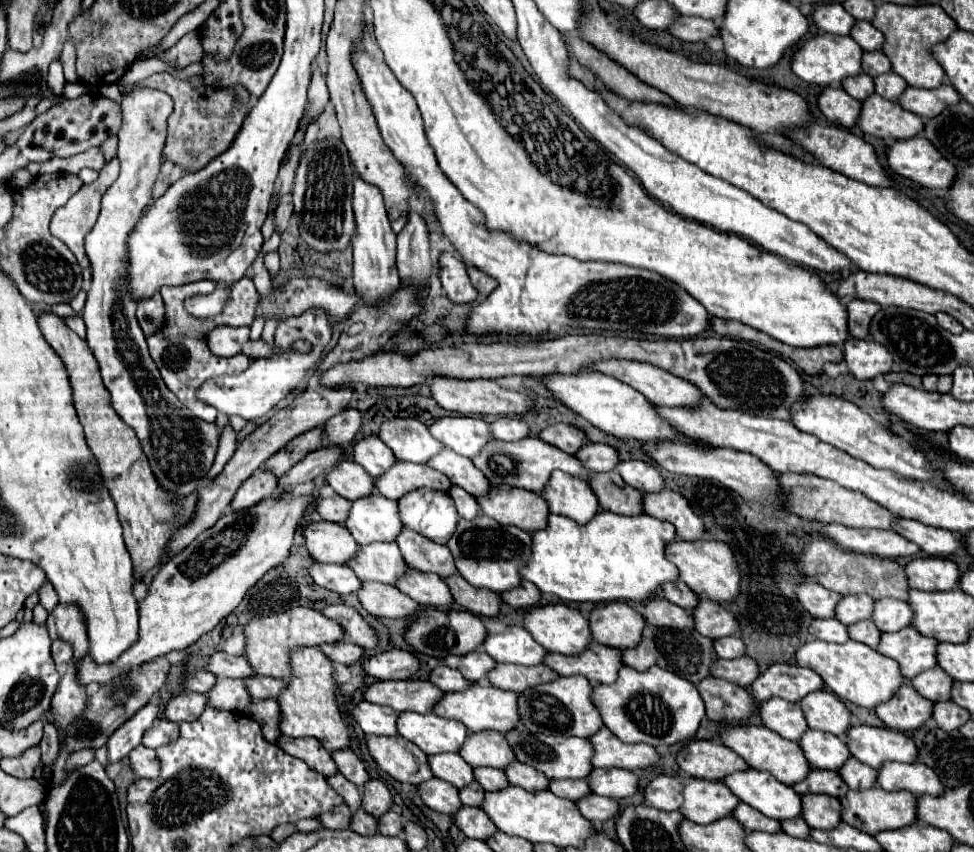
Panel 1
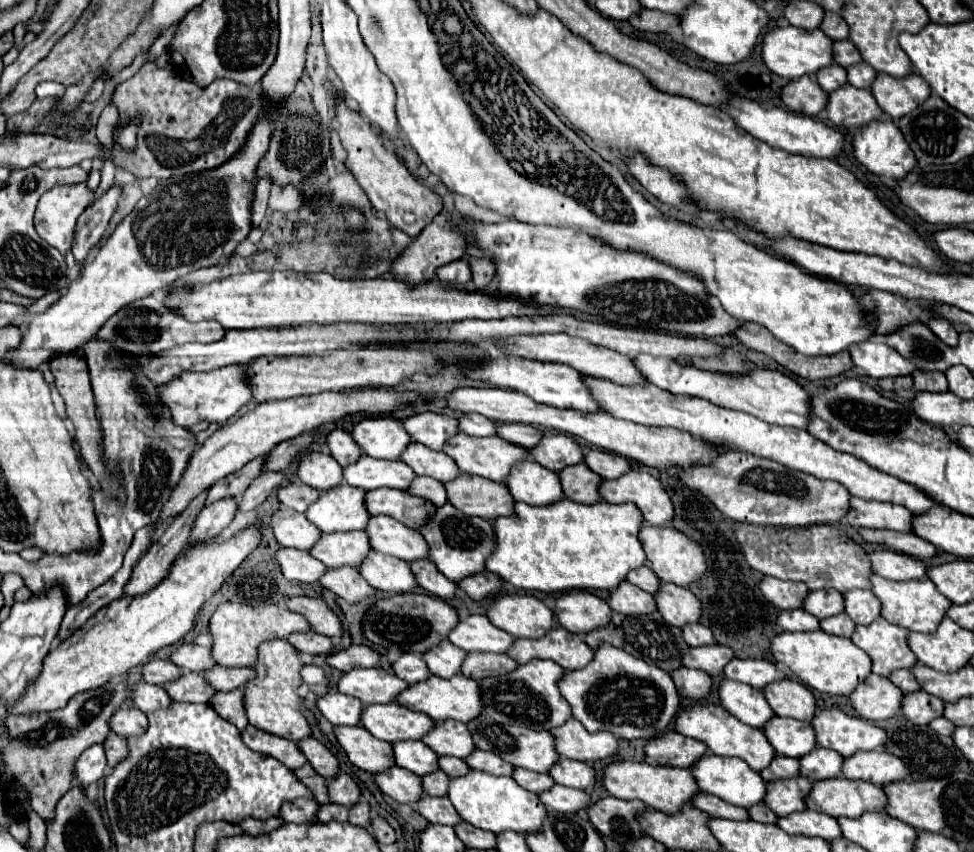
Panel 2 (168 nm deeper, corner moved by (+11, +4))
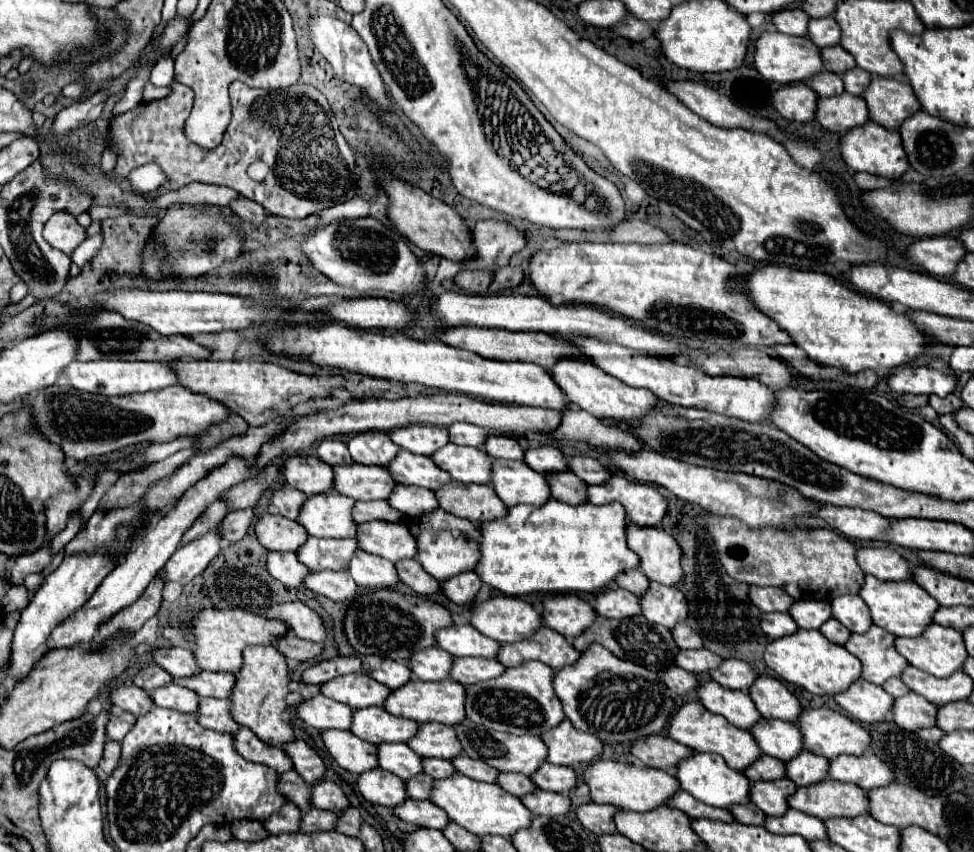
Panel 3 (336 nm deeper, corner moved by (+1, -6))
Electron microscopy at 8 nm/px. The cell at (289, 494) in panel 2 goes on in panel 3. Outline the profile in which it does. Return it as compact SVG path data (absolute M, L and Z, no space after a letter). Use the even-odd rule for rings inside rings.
M282 486L278 490L272 492L272 498L270 498L270 506L272 510L276 510L278 514L290 518L290 520L296 520L296 514L300 510L300 506L304 504L304 498L306 494L292 488L292 486Z

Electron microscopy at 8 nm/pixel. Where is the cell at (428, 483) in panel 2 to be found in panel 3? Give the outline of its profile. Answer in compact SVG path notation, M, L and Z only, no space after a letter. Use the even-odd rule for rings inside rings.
M396 484L392 496L388 496L386 502L406 516L422 516L438 508L438 500L436 496L432 496L432 490L416 486L408 488L404 484Z

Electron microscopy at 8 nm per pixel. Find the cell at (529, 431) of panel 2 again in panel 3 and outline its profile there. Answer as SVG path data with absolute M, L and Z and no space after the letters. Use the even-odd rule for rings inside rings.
M488 436L484 440L482 450L490 458L506 458L506 460L522 460L522 446L516 442L514 436Z

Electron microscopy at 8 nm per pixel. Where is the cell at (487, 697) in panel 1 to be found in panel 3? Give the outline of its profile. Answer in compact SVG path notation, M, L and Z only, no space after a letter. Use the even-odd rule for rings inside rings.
M412 678L408 684L400 686L398 690L392 690L388 700L384 700L384 710L388 710L394 716L402 716L408 720L414 720L418 724L422 722L440 722L440 724L460 724L464 720L464 686L454 682L452 678L444 678L440 682L422 682Z

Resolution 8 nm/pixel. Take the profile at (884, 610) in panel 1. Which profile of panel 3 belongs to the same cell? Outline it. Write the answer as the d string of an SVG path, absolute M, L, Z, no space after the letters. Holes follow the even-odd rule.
M840 596L832 602L832 618L844 624L850 632L866 632L872 626L868 606L860 596Z

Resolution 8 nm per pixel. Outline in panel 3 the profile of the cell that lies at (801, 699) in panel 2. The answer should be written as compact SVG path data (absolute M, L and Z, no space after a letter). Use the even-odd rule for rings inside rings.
M756 676L748 694L764 718L794 722L802 710L800 702L786 690L786 686L772 676Z

